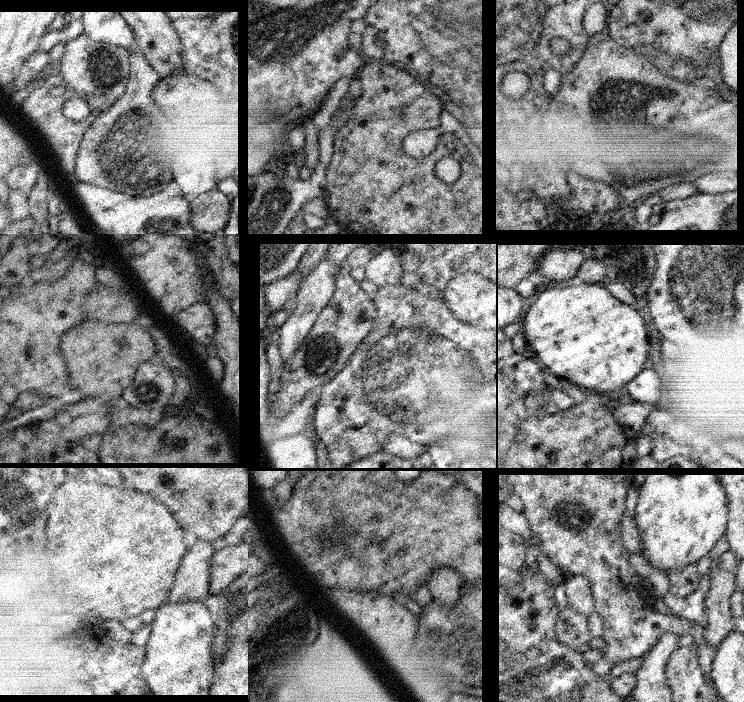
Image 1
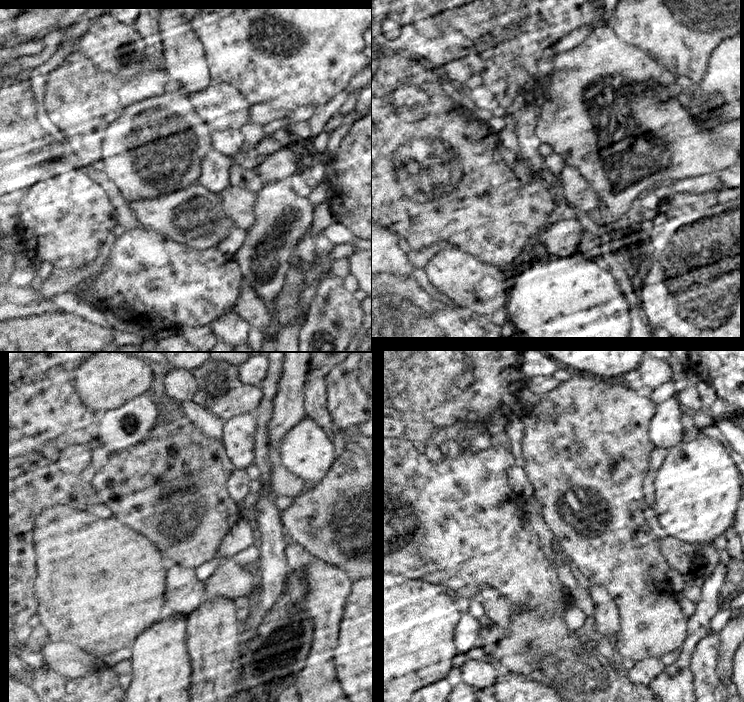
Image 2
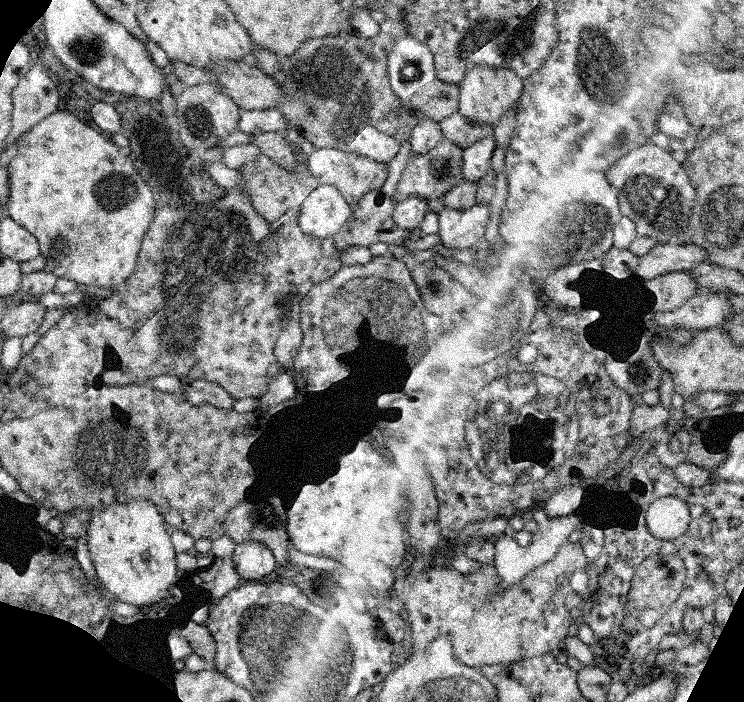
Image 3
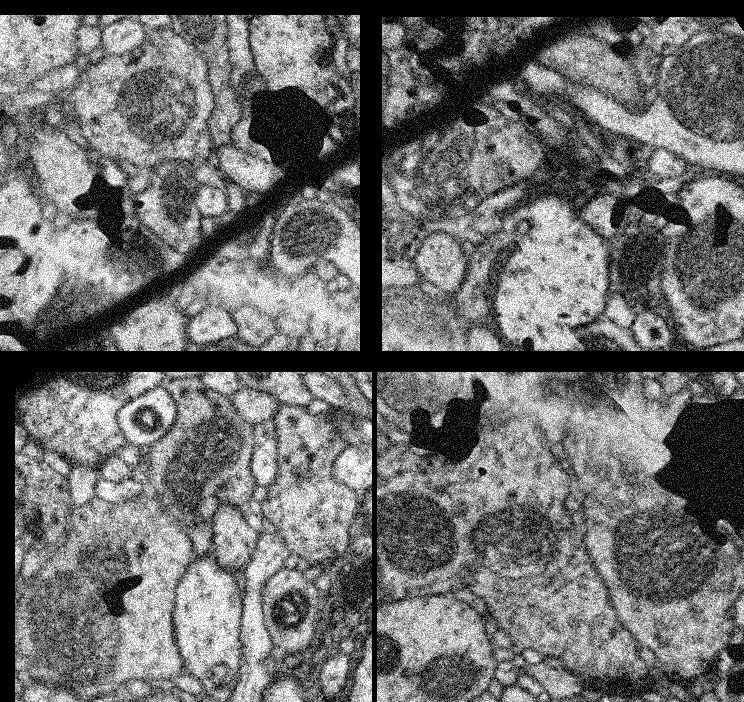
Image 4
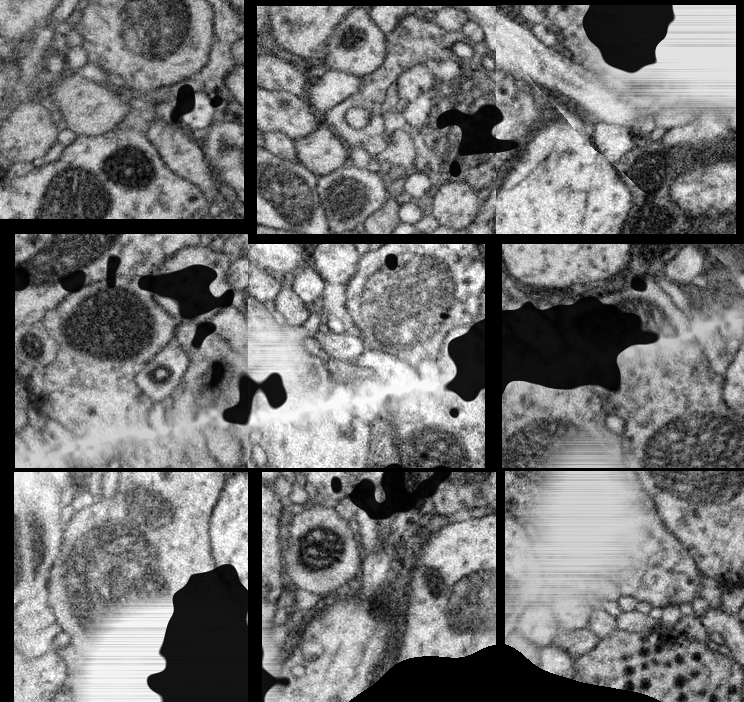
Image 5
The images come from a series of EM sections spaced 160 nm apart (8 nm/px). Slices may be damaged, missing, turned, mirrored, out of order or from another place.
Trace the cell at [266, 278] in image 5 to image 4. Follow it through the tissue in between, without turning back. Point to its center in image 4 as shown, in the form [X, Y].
[255, 330]

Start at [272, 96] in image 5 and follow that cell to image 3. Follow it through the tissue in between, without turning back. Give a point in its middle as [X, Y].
[662, 259]

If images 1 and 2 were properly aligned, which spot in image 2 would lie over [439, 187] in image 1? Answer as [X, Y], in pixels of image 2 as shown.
[449, 178]

